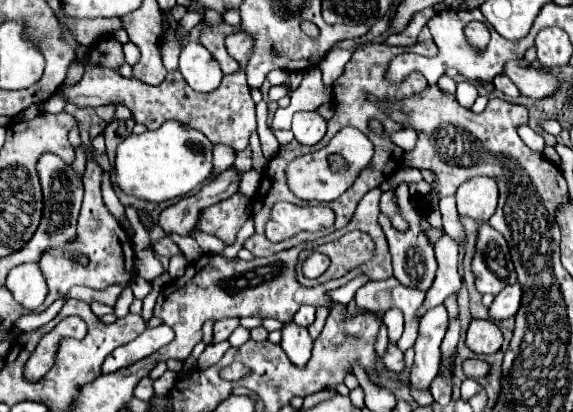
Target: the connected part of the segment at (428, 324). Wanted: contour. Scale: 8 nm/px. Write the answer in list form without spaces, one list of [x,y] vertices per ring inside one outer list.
[[[440,304],[430,308],[418,324],[418,338],[414,342],[414,366],[410,382],[418,390],[426,390],[440,368],[440,344],[448,328],[448,312]]]

